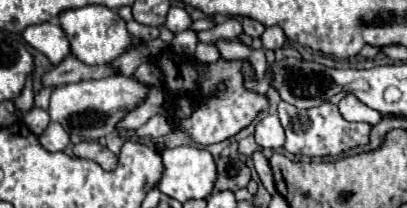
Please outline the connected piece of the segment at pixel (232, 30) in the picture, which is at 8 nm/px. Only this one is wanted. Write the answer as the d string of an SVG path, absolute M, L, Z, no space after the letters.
M230 17L230 19L226 19L224 23L208 29L208 31L200 31L200 33L198 33L198 39L204 41L204 43L214 43L214 41L218 41L218 39L234 39L234 37L238 37L240 33L242 33L240 21Z

